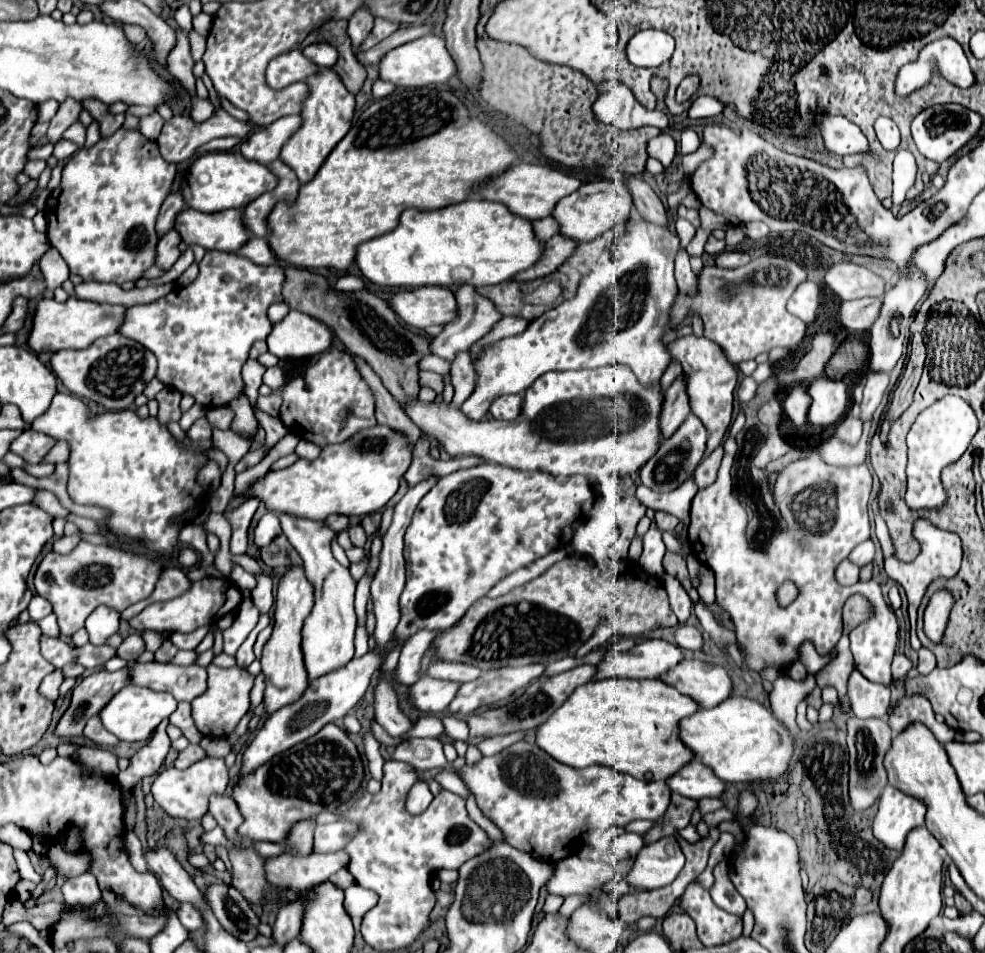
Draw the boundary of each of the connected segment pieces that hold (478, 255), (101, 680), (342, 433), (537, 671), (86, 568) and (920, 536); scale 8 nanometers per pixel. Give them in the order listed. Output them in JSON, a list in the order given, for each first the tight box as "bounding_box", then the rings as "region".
[{"bounding_box":[355,200,543,288],"region":[[[463,200],[453,206],[445,206],[439,210],[415,210],[407,208],[399,216],[397,228],[393,228],[387,234],[381,234],[377,238],[367,240],[355,250],[355,264],[359,266],[361,274],[379,286],[393,286],[393,288],[417,288],[417,286],[489,286],[489,284],[501,284],[509,278],[513,278],[517,272],[527,270],[533,266],[541,252],[543,242],[539,242],[533,236],[533,226],[527,218],[511,214],[505,206],[499,202],[489,200]]]},{"bounding_box":[57,668,129,738],"region":[[[127,668],[117,672],[91,672],[87,674],[75,688],[71,706],[63,714],[61,722],[57,724],[57,736],[71,738],[81,736],[87,720],[101,712],[101,708],[119,692],[123,686],[129,686],[129,672]]]},{"bounding_box":[279,350,377,448],"region":[[[331,350],[323,354],[313,366],[307,368],[303,376],[297,376],[283,386],[279,418],[289,432],[321,448],[333,442],[343,442],[355,432],[377,424],[375,398],[345,350]]]},{"bounding_box":[449,666,545,714],"region":[[[503,666],[503,670],[487,670],[477,680],[463,684],[449,704],[449,714],[473,714],[479,708],[491,706],[497,700],[511,696],[515,690],[525,688],[529,682],[543,674],[545,666]]]},{"bounding_box":[35,542,165,638],"region":[[[79,542],[69,554],[49,552],[41,560],[35,572],[35,590],[53,604],[61,636],[71,638],[79,628],[83,628],[87,616],[99,604],[123,612],[127,606],[151,596],[163,564],[165,562],[159,558],[143,558],[111,546]]]},{"bounding_box":[884,520,961,650],"region":[[[915,520],[913,524],[913,536],[915,540],[919,542],[921,546],[921,556],[917,556],[913,562],[905,564],[905,562],[899,562],[895,557],[886,558],[884,560],[884,569],[887,572],[887,576],[895,582],[899,582],[905,592],[907,592],[907,600],[909,600],[909,620],[911,620],[911,648],[913,650],[919,650],[921,648],[921,642],[915,634],[915,622],[917,622],[917,608],[925,596],[925,590],[927,586],[937,580],[937,578],[953,578],[955,572],[959,572],[959,566],[961,566],[961,540],[957,534],[953,532],[943,532],[939,530],[937,526],[933,526],[929,520]]]}]

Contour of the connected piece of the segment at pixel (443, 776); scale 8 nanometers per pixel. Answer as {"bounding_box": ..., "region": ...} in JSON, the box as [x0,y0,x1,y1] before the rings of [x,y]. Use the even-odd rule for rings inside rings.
{"bounding_box":[435,770,467,798],"region":[[[443,770],[443,772],[439,772],[439,774],[435,776],[435,780],[437,780],[443,788],[447,788],[447,790],[451,790],[451,792],[463,796],[463,798],[467,796],[467,786],[465,786],[465,782],[459,780],[451,770]]]}

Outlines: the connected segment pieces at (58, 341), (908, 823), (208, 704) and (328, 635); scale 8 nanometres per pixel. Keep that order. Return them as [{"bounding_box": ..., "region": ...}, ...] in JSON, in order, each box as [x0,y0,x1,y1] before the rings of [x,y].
[{"bounding_box":[27,296,125,352],"region":[[[75,296],[67,298],[65,302],[57,300],[39,300],[33,314],[33,328],[27,338],[27,346],[33,352],[59,352],[59,350],[79,350],[87,348],[97,338],[109,336],[119,332],[119,326],[123,324],[125,306],[113,306],[113,304],[97,304],[89,300],[79,300]]]},{"bounding_box":[873,786,925,850],"region":[[[885,786],[879,810],[873,820],[873,834],[889,850],[903,850],[905,838],[913,828],[923,826],[925,806],[923,802],[899,792],[893,786]]]},{"bounding_box":[193,664,253,736],"region":[[[213,664],[207,666],[207,676],[207,690],[193,700],[193,720],[205,736],[229,736],[249,710],[249,692],[253,688],[253,676],[237,666],[219,668]]]},{"bounding_box":[279,514,357,680],"region":[[[279,514],[283,534],[291,542],[291,546],[299,552],[303,560],[305,574],[315,588],[315,606],[309,618],[303,624],[303,662],[307,668],[309,680],[321,678],[333,670],[339,670],[353,658],[353,638],[357,628],[357,616],[353,608],[355,600],[355,580],[351,578],[349,570],[345,570],[331,554],[331,538],[335,536],[333,530],[323,528],[319,522],[311,522],[305,518],[295,518],[291,514]]]}]

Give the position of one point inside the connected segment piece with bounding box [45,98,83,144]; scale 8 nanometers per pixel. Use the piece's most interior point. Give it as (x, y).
(69, 112)

